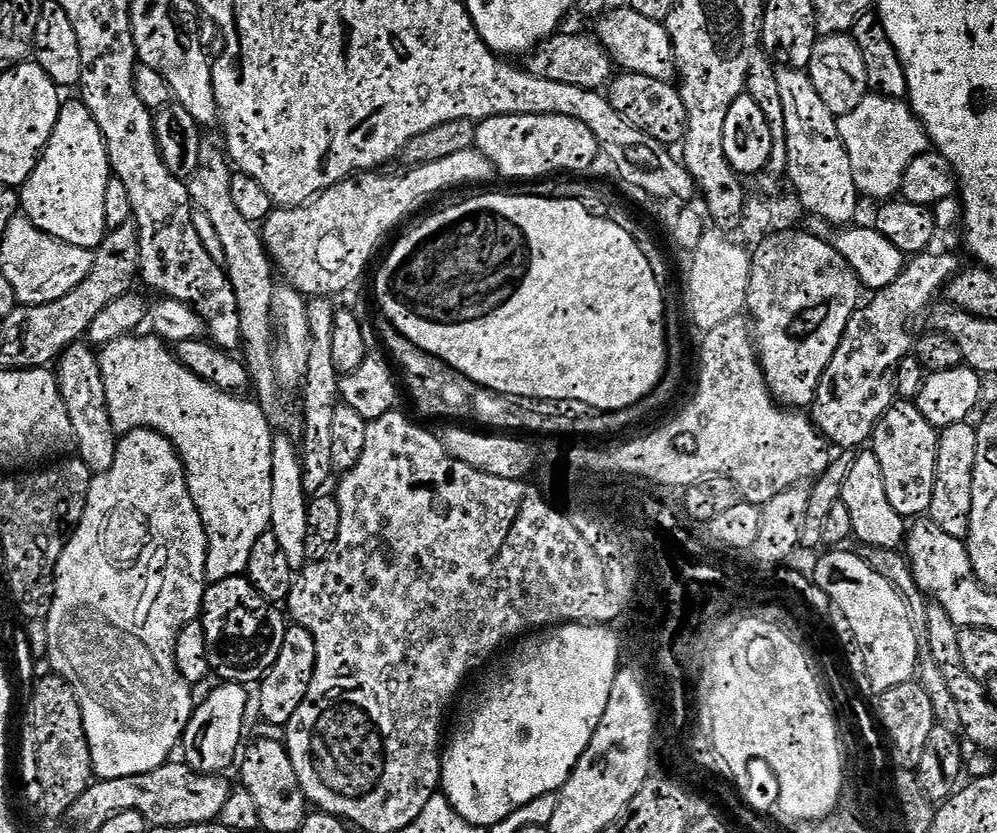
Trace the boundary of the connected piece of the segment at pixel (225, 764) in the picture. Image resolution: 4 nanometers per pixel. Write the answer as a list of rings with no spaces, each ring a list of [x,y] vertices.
[[[220,682],[201,704],[199,701],[193,707],[182,741],[182,760],[188,767],[204,776],[215,776],[227,773],[227,768],[237,763],[242,748],[240,739],[244,736],[244,715],[248,712],[248,692],[244,688],[247,687],[240,682]]]

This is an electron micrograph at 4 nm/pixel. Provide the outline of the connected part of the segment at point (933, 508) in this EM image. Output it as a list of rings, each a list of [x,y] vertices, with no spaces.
[[[965,422],[939,429],[934,498],[930,502],[927,515],[935,524],[942,526],[946,534],[954,534],[954,538],[959,540],[967,537],[970,526],[970,494],[974,474],[974,454],[977,450],[978,438],[971,423]]]

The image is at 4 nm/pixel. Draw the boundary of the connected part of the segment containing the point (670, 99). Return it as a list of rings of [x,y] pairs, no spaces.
[[[621,71],[613,75],[606,88],[608,102],[632,127],[650,135],[658,142],[667,145],[679,145],[684,139],[684,130],[688,125],[686,108],[680,98],[680,91],[667,80],[650,78],[646,74],[634,74]]]

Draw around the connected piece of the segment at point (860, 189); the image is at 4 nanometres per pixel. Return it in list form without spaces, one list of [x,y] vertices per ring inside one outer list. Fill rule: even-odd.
[[[869,94],[850,110],[850,114],[839,117],[836,129],[846,146],[846,154],[850,158],[850,170],[854,178],[854,186],[861,197],[869,196],[875,202],[887,202],[901,191],[901,183],[905,170],[911,167],[920,156],[929,151],[930,141],[920,125],[920,120],[908,107],[904,100],[891,100],[885,96]]]

